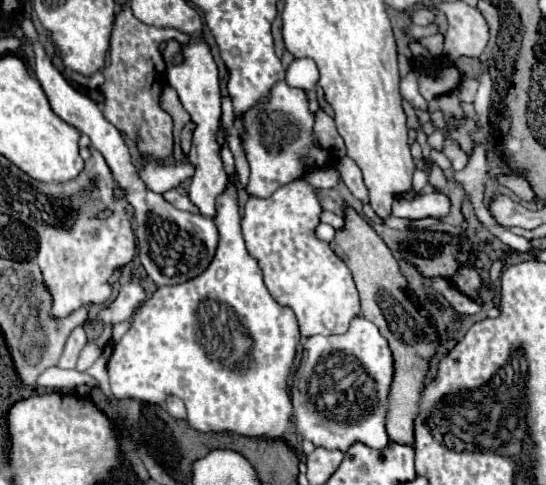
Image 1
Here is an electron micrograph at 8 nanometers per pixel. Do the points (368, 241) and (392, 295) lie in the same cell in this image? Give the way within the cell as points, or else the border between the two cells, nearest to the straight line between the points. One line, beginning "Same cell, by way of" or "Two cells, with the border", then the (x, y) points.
Same cell, by way of (372, 269)

